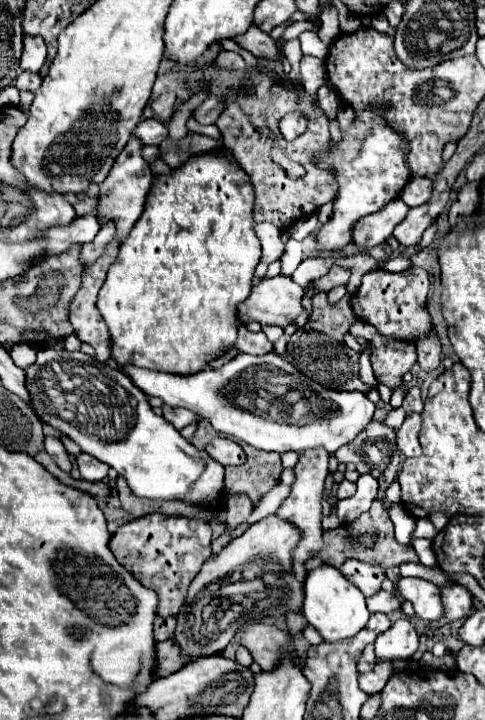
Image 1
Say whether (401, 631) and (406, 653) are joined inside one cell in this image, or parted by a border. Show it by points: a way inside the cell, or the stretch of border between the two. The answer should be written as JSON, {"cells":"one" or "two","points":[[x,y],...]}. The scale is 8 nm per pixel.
{"cells":"one","points":[[404,652]]}

